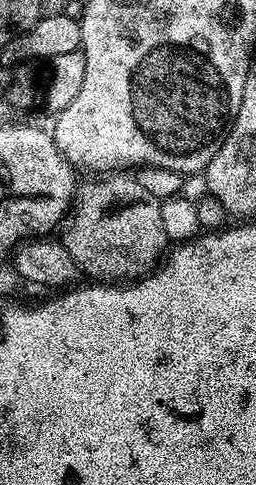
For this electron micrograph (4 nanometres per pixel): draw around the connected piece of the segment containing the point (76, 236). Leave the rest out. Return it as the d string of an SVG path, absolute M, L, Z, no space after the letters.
M134 175L86 180L90 181L77 186L72 212L60 235L60 242L81 272L98 283L133 283L154 272L168 249L160 215L162 202L148 195Z

